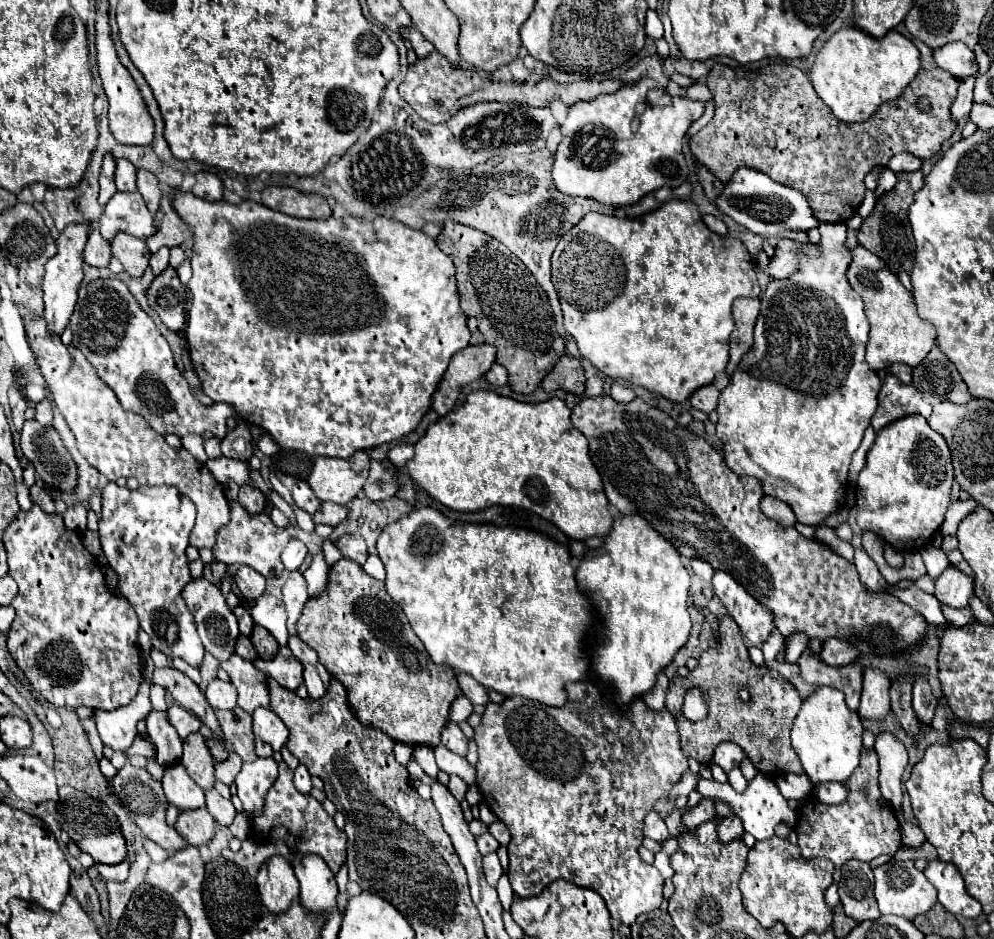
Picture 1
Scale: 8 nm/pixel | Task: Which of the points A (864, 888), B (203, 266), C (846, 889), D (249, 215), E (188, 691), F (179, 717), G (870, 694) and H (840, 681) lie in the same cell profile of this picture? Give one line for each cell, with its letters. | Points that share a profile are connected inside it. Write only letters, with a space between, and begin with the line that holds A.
A C
B D
E
F
G
H

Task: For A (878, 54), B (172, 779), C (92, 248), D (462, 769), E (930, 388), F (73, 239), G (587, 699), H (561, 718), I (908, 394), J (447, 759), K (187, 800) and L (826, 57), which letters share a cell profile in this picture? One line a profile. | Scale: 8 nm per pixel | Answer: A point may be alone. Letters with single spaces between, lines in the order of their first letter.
A L
B K
C
D J
E
F
G H
I

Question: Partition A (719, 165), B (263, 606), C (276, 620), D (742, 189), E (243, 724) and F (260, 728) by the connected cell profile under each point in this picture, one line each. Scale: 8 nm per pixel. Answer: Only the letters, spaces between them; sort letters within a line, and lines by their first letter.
A
B C
D
E
F

